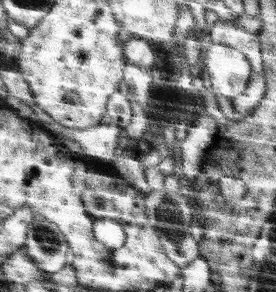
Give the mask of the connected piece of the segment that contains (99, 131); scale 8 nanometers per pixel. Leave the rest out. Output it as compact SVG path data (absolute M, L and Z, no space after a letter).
M51 122L45 125L47 131L53 135L64 135L76 141L83 150L83 155L89 159L111 161L115 151L119 147L119 136L123 136L123 128L120 125L99 124L87 129L77 129L62 126L60 123Z

